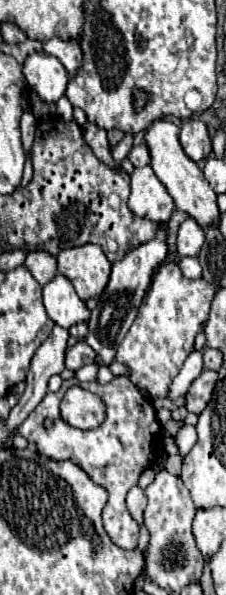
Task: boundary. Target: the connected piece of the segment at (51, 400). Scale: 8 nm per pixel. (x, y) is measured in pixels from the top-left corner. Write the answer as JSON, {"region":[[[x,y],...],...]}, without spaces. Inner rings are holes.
{"region":[[[116,376],[108,384],[98,382],[80,382],[76,378],[64,380],[62,388],[58,392],[48,392],[34,408],[34,412],[18,426],[18,434],[26,436],[28,440],[34,440],[38,446],[38,452],[52,458],[52,460],[70,460],[76,466],[80,466],[98,486],[102,486],[108,492],[108,502],[104,506],[104,530],[108,532],[110,540],[118,544],[124,550],[134,550],[138,544],[138,524],[130,516],[126,508],[126,494],[132,486],[138,484],[140,476],[148,466],[152,466],[162,456],[162,426],[156,418],[156,410],[152,406],[152,400],[142,394],[128,376]],[[70,386],[80,386],[84,390],[92,390],[96,396],[100,396],[106,404],[106,420],[96,430],[76,430],[62,422],[60,418],[60,400],[64,392]]]}

